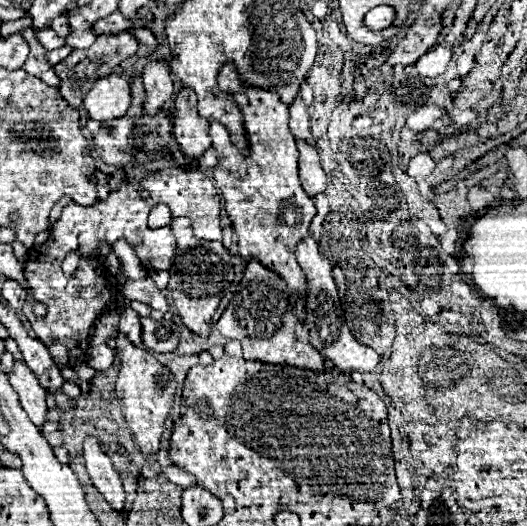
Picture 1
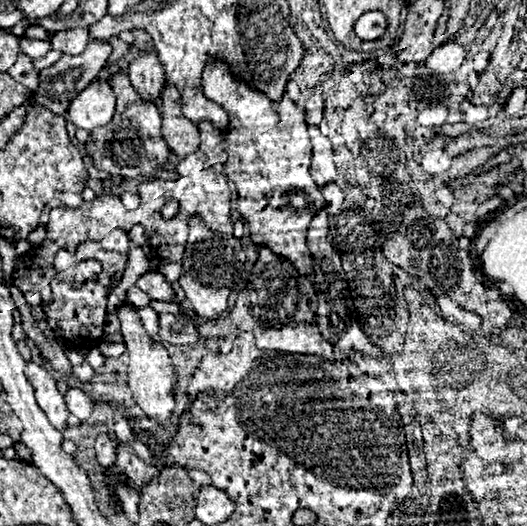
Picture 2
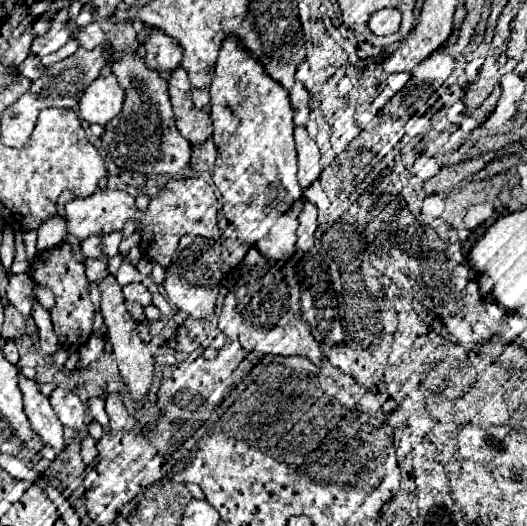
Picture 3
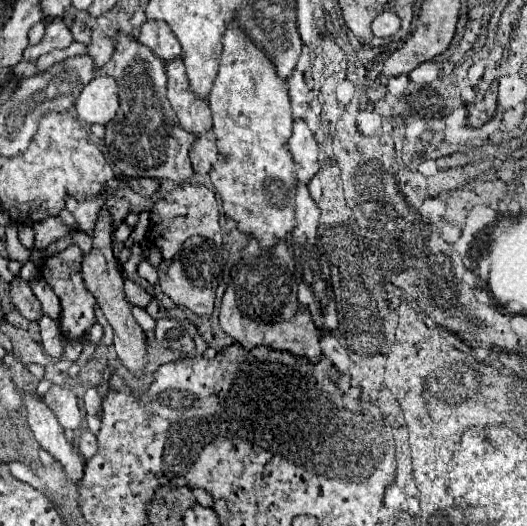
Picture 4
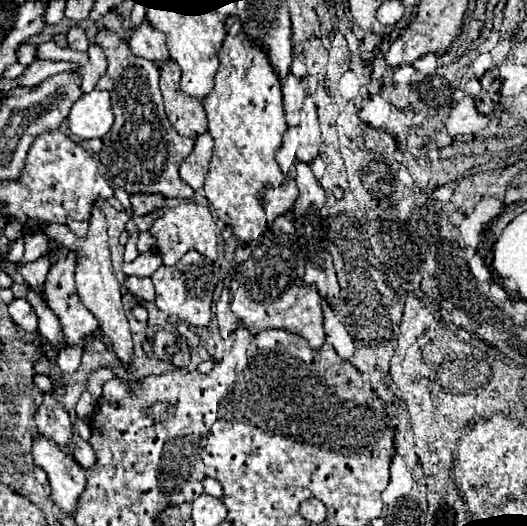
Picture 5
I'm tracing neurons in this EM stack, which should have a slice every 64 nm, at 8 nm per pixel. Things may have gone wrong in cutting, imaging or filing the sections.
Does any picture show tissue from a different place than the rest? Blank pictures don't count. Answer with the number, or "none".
none

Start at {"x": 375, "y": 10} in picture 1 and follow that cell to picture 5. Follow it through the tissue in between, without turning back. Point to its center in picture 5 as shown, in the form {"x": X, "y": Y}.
{"x": 389, "y": 13}

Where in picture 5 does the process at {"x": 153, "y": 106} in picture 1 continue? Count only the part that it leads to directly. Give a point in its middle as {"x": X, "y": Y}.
{"x": 151, "y": 45}

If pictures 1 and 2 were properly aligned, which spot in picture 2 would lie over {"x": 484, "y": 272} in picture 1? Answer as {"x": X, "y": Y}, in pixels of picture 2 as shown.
{"x": 496, "y": 266}

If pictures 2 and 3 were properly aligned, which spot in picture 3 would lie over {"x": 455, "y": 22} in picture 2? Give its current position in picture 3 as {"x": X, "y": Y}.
{"x": 467, "y": 16}

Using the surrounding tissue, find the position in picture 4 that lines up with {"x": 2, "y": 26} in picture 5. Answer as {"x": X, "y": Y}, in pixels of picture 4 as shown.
{"x": 6, "y": 12}

